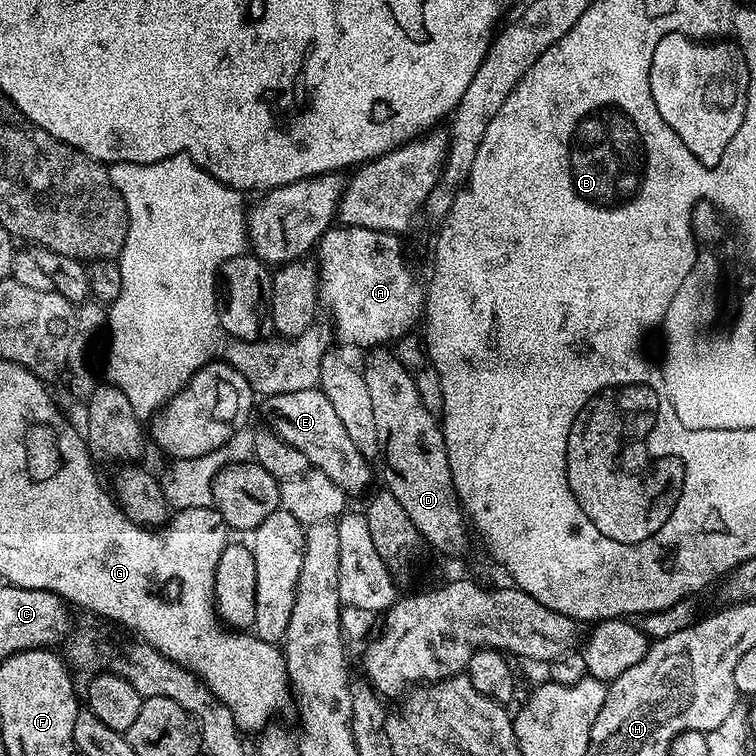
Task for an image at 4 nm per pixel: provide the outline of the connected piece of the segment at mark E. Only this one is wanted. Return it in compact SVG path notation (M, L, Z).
M319 386L310 390L294 390L294 394L270 396L263 403L267 427L294 446L294 450L302 450L309 465L315 471L326 474L326 478L330 478L330 482L337 484L345 494L360 492L371 482L373 465L354 446L337 411Z

